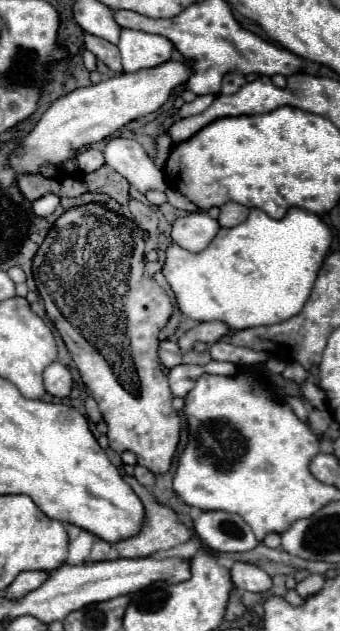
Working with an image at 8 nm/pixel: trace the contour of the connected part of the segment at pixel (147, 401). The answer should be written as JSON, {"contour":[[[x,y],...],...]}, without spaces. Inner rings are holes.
{"contour":[[[97,204],[79,206],[65,212],[55,222],[39,252],[41,254],[33,260],[37,290],[43,298],[49,318],[59,330],[73,362],[81,372],[81,380],[103,412],[103,420],[107,422],[109,448],[119,454],[131,450],[137,456],[137,464],[149,468],[153,474],[165,474],[171,468],[173,456],[177,452],[181,418],[171,406],[173,394],[157,358],[157,336],[159,330],[167,324],[173,306],[163,288],[153,278],[147,278],[143,274],[143,230],[133,220],[107,212]]]}

